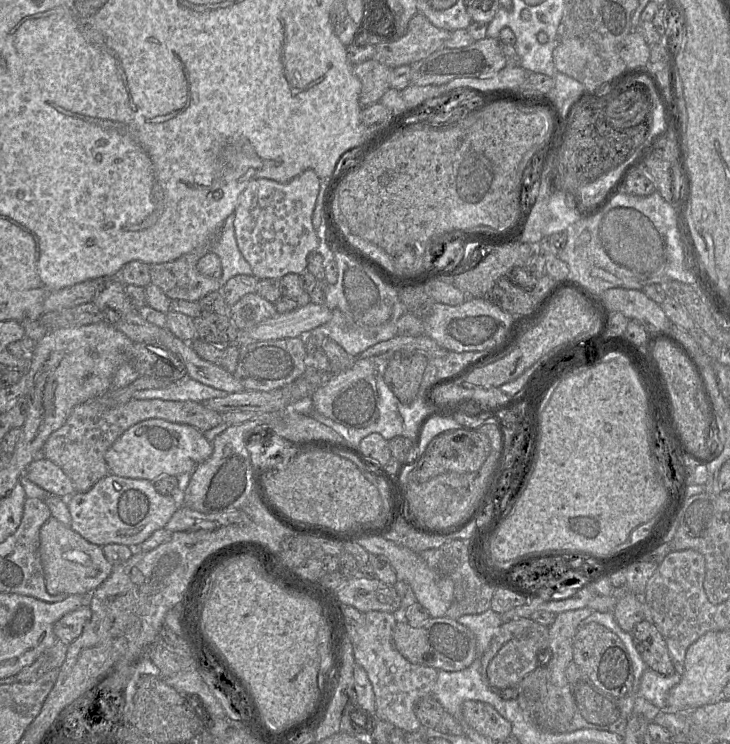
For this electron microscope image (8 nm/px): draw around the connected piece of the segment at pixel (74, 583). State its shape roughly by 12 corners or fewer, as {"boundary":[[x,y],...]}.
{"boundary":[[53,516],[40,530],[51,595],[92,593],[113,570],[101,546]]}

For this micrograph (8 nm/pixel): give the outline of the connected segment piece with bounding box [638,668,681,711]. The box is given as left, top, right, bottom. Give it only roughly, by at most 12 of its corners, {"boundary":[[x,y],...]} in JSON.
{"boundary":[[647,668],[638,696],[667,710],[669,691],[681,675],[662,676]]}

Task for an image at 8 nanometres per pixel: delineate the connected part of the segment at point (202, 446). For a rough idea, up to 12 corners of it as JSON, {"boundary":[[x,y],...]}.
{"boundary":[[151,418],[105,453],[110,473],[190,476],[213,452],[197,428]]}

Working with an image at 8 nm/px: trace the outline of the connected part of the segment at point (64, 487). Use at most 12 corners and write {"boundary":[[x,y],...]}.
{"boundary":[[39,456],[27,477],[51,495],[68,498],[75,487],[53,461]]}

